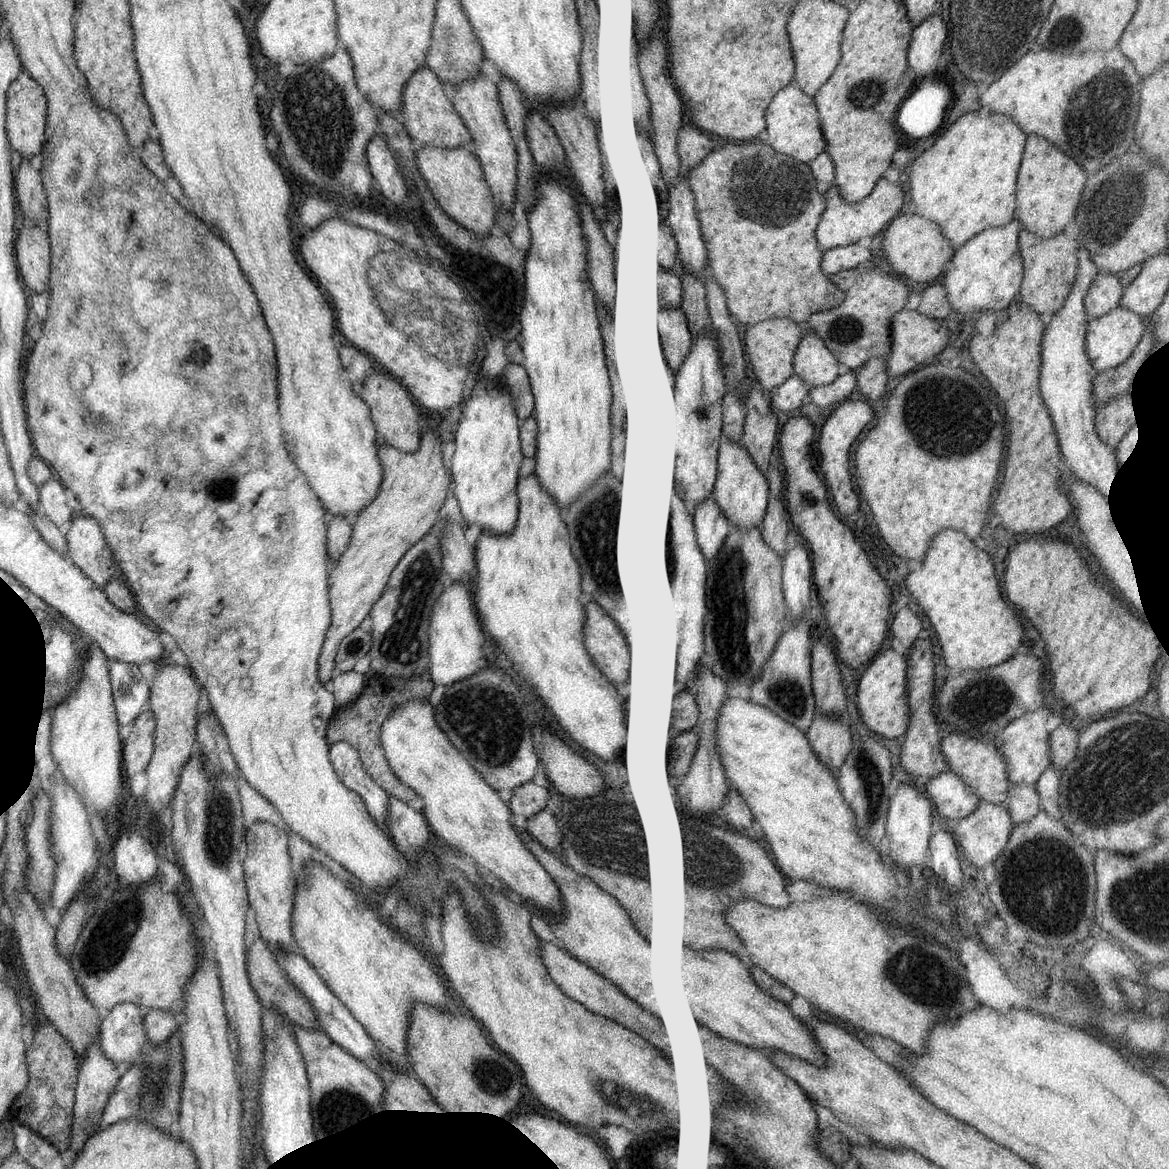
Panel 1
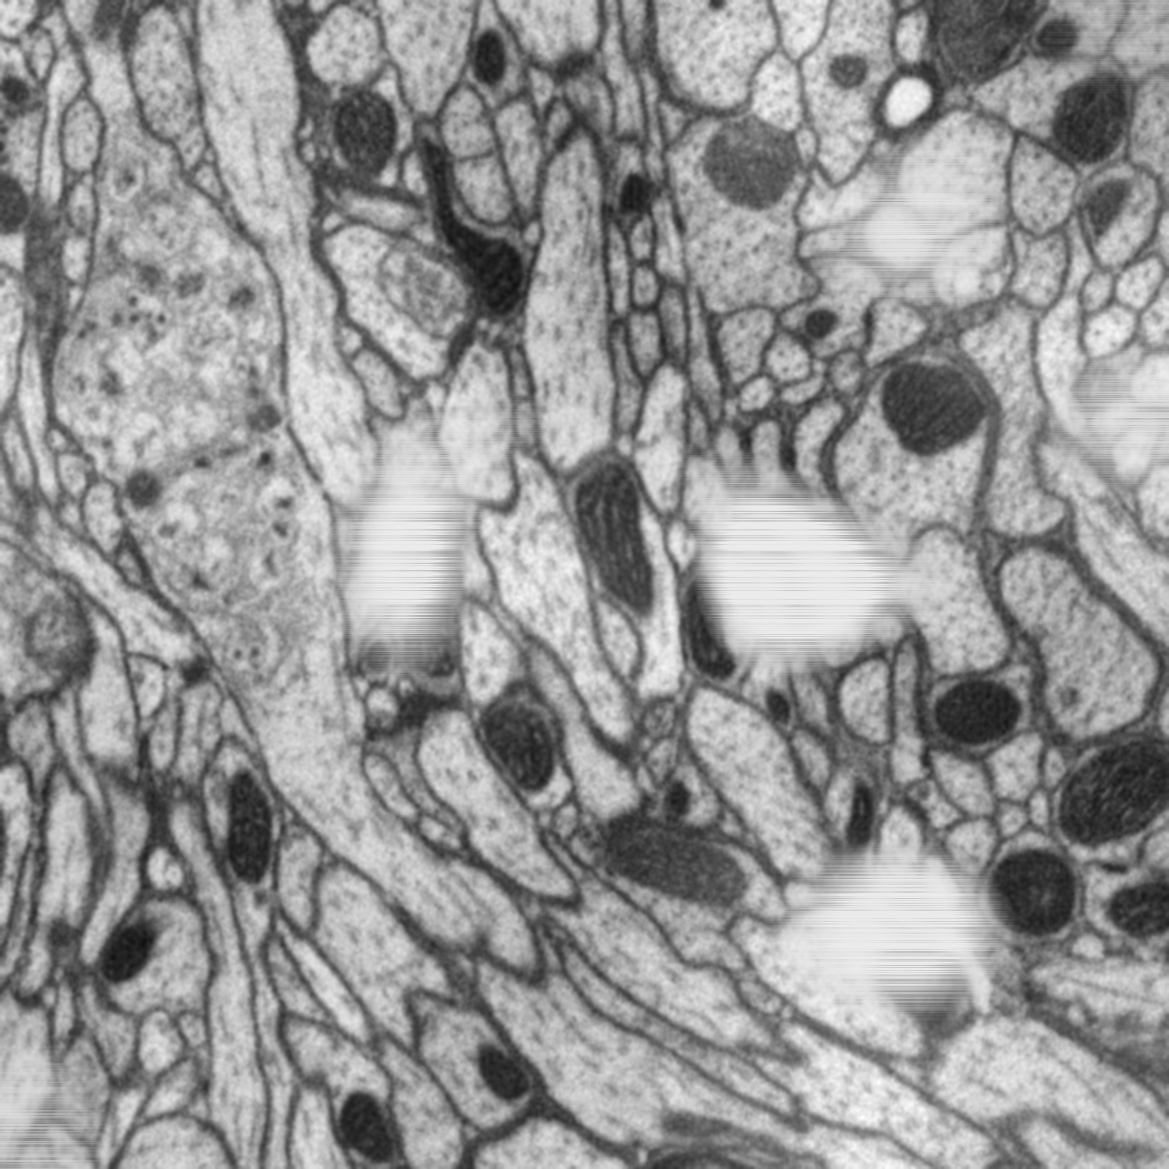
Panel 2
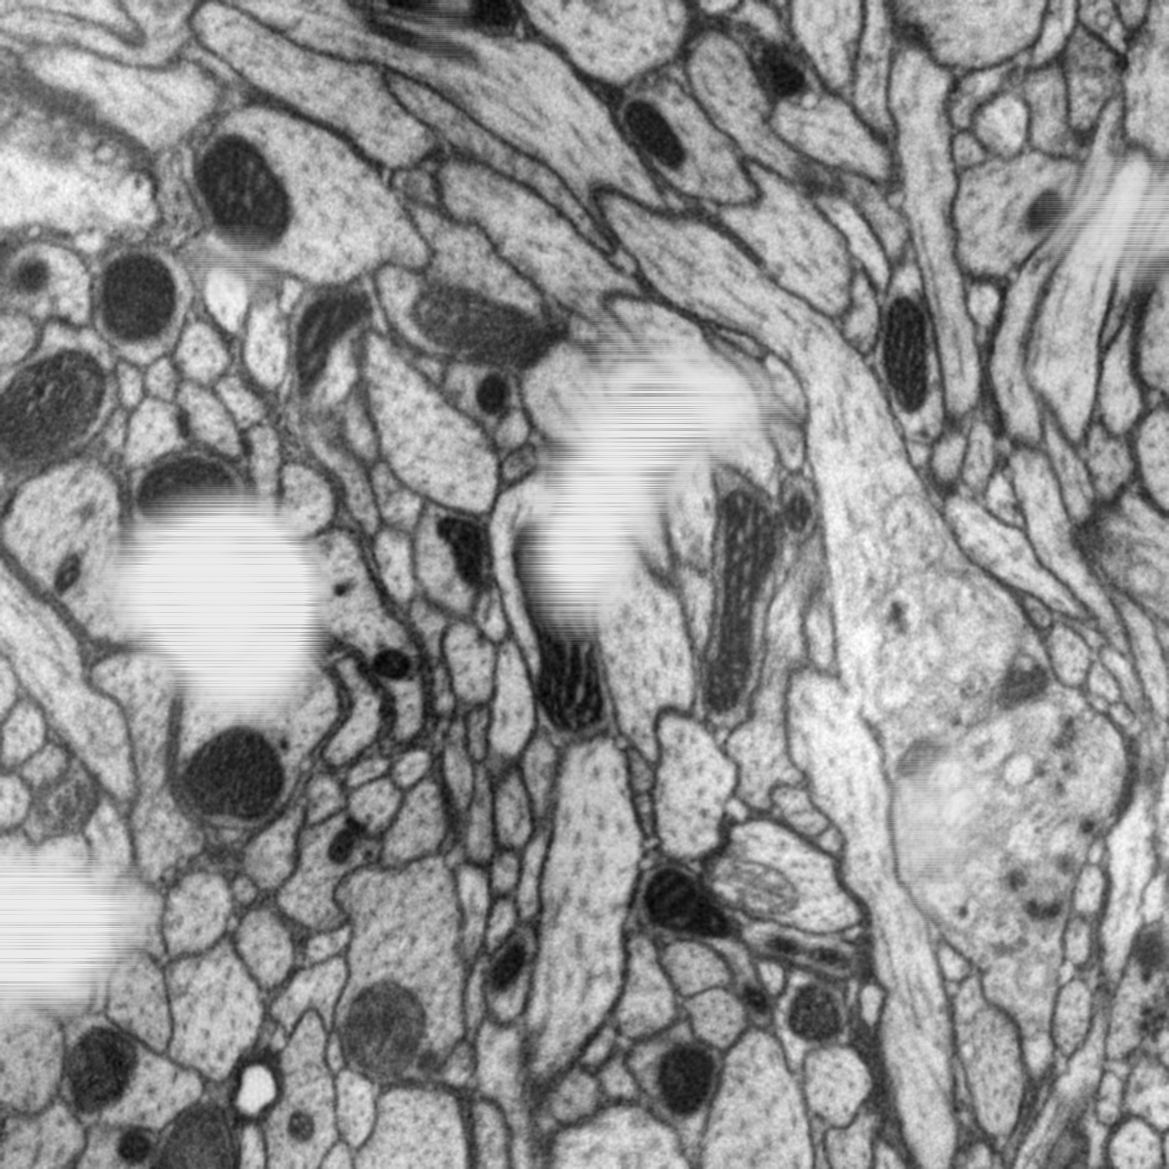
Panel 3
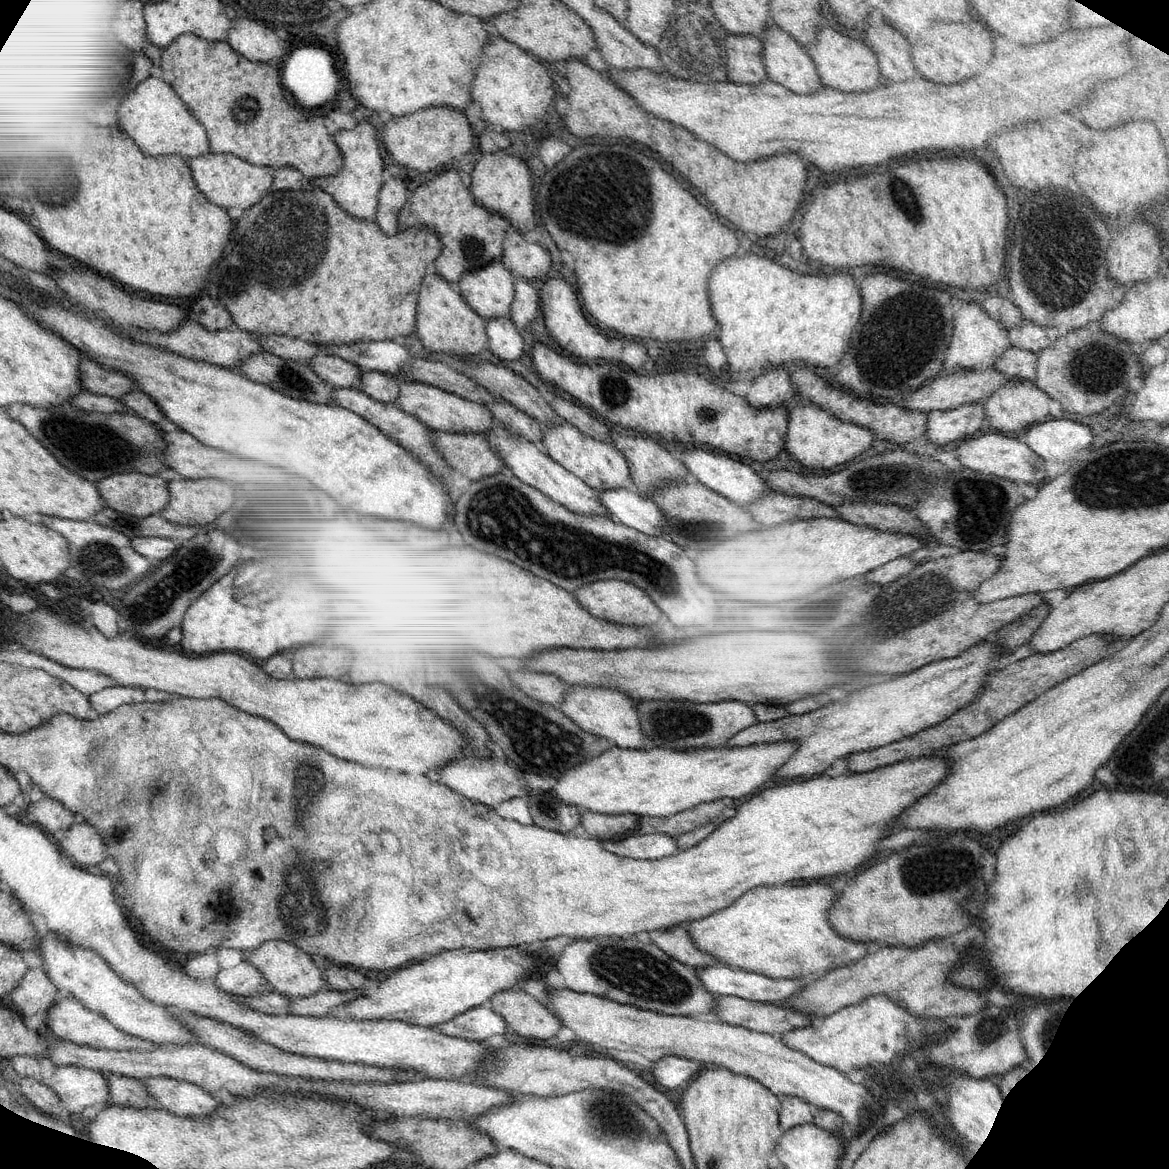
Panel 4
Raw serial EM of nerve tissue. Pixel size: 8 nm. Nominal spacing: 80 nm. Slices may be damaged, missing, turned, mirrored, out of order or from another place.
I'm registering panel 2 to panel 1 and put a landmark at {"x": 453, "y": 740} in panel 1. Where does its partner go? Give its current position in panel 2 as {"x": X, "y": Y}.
{"x": 492, "y": 759}

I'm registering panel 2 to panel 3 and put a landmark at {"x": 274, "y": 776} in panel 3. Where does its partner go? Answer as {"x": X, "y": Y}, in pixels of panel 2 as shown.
{"x": 886, "y": 398}

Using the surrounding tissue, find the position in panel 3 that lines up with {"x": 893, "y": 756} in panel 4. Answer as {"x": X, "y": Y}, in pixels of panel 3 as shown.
{"x": 590, "y": 225}

